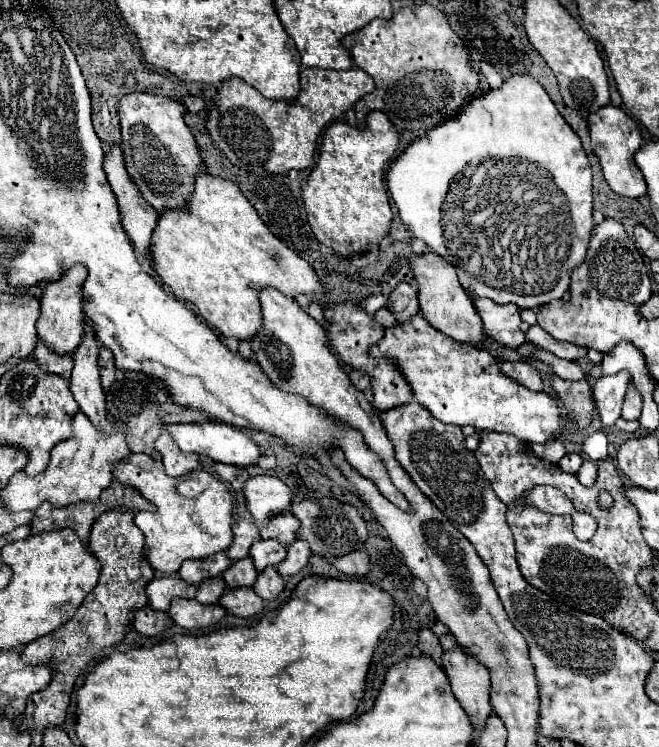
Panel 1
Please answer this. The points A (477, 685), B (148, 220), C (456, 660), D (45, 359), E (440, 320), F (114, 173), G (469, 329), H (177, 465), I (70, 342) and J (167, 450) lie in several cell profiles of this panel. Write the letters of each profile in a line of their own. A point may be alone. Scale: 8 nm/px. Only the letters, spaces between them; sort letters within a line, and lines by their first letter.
A C
B F
D
E G
H J
I

